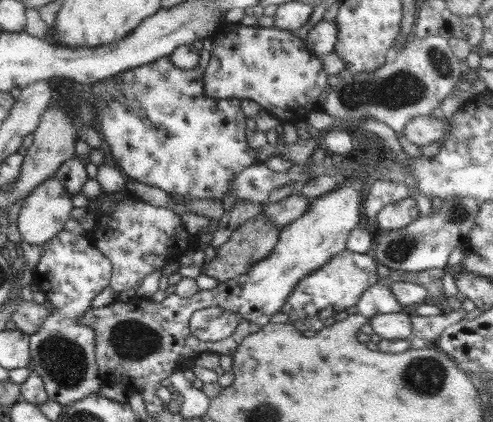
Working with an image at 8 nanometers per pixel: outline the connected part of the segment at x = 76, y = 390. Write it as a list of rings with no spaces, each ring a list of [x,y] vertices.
[[[60,230],[42,245],[42,257],[33,268],[33,281],[54,311],[44,319],[40,329],[29,336],[30,363],[28,370],[36,372],[44,382],[48,398],[66,405],[96,394],[104,384],[96,365],[94,332],[78,323],[78,318],[92,307],[92,300],[109,286],[113,265],[95,248],[93,240],[79,231]]]

